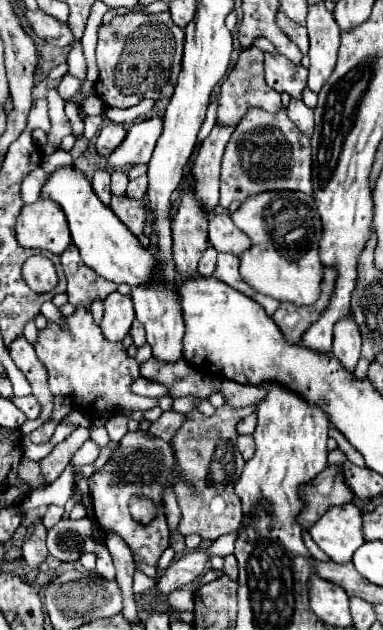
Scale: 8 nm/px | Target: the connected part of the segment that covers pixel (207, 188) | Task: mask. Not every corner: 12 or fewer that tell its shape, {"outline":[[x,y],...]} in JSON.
{"outline":[[217,122],[191,170],[197,202],[219,204],[219,166],[231,128]]}

